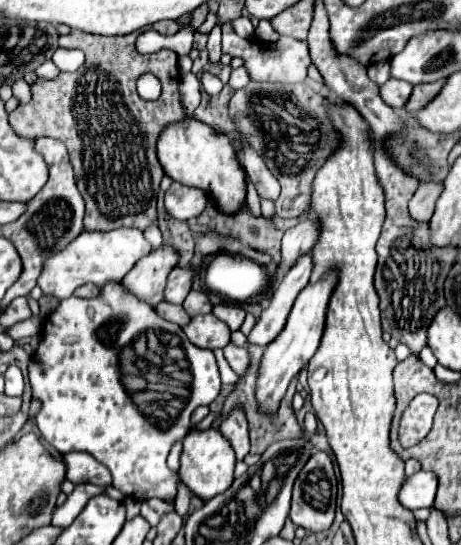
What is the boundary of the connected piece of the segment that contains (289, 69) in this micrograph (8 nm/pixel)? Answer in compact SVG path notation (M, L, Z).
M223 23L221 33L223 33L223 39L221 39L223 53L245 59L245 67L249 69L249 75L251 75L253 81L299 83L307 77L307 69L311 65L307 41L299 41L299 39L293 39L293 37L279 37L279 41L275 41L275 43L263 43L259 39L241 39L233 31L231 23Z

